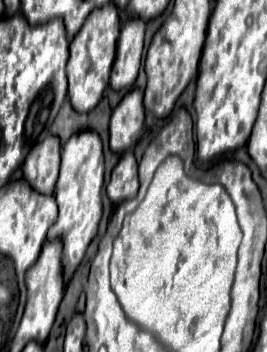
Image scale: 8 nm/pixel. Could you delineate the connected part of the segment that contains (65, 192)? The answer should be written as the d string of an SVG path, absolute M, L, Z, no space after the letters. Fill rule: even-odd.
M85 130L79 134L73 134L63 150L61 150L61 172L55 186L55 198L59 206L59 214L55 224L49 228L47 238L61 238L63 240L63 276L69 280L73 276L73 270L77 264L81 264L85 250L93 236L97 234L97 226L101 220L101 186L103 186L103 146L101 138L93 130ZM75 250L77 256L71 256Z

